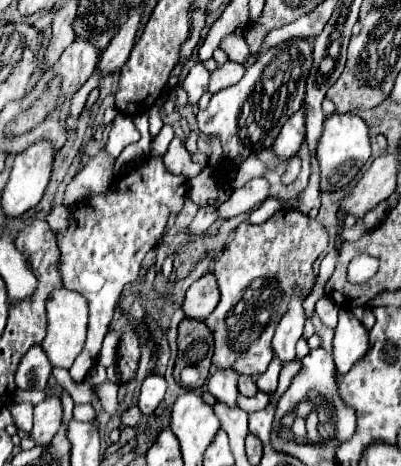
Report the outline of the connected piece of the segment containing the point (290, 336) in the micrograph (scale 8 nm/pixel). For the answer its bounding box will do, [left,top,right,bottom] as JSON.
[271,288,305,366]

